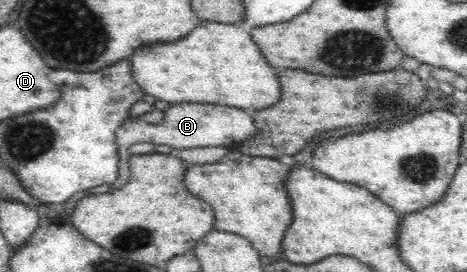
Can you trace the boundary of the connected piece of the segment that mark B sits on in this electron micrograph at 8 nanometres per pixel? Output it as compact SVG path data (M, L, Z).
M187 102L170 104L163 112L161 124L151 124L131 117L117 130L117 150L119 150L119 174L115 188L127 183L130 175L128 150L137 143L167 144L171 148L199 148L203 146L226 146L231 150L255 134L253 117L244 110L227 105Z

